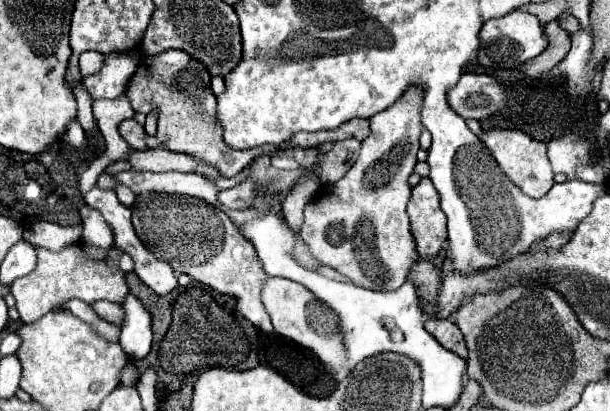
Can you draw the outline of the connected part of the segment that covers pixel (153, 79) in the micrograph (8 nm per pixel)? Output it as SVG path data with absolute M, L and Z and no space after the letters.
M168 50L156 56L146 56L128 86L128 100L136 112L148 114L158 110L158 132L156 138L176 152L184 152L204 160L206 164L216 164L226 178L236 176L244 166L262 156L264 150L234 150L230 148L222 134L222 124L216 116L216 96L210 90L210 74L196 58L184 50Z

